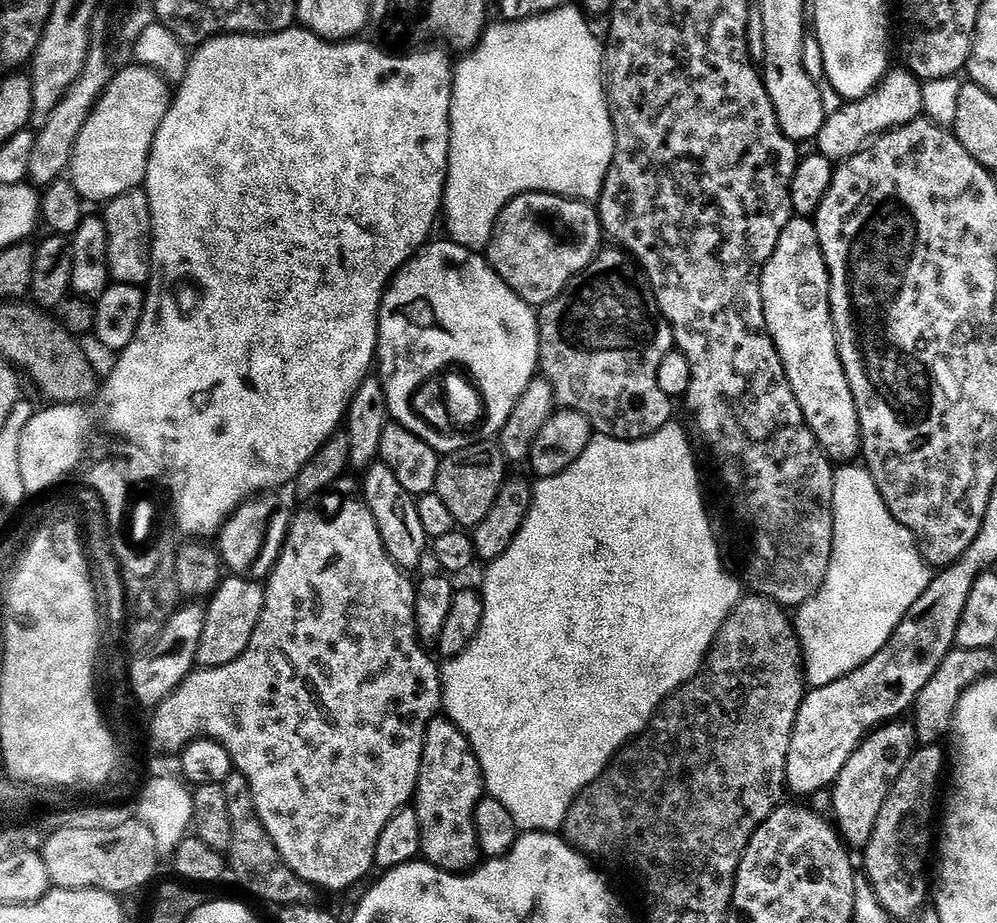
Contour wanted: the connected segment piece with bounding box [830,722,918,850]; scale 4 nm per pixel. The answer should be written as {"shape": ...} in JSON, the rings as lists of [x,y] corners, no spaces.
{"shape":[[[904,722],[885,723],[865,736],[864,741],[854,750],[854,754],[850,754],[850,762],[842,766],[842,774],[838,774],[835,784],[830,789],[833,812],[831,815],[849,849],[862,850],[868,845],[894,782],[898,782],[906,762],[918,747],[915,723],[900,723]]]}

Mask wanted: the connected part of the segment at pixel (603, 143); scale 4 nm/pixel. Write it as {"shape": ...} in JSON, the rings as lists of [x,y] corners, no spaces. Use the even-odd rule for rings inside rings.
{"shape":[[[570,3],[563,8],[552,9],[549,12],[542,13],[540,16],[527,17],[524,20],[514,20],[511,22],[496,22],[489,23],[484,29],[484,37],[480,39],[480,43],[463,57],[461,64],[455,65],[452,74],[452,105],[450,106],[450,122],[452,123],[452,137],[450,138],[450,154],[448,155],[448,187],[444,190],[444,206],[442,209],[443,223],[448,223],[447,239],[452,240],[458,246],[466,246],[466,250],[471,252],[483,253],[488,247],[488,243],[492,240],[492,231],[496,225],[496,219],[500,213],[500,209],[505,208],[515,196],[521,196],[524,192],[553,192],[556,196],[568,196],[572,200],[586,200],[589,202],[599,201],[602,194],[602,186],[606,182],[606,174],[610,171],[610,162],[614,159],[614,150],[616,149],[616,128],[612,125],[611,112],[608,109],[608,98],[605,92],[605,45],[596,37],[594,29],[588,25],[589,17],[585,15],[579,8],[576,9],[575,3]]]}

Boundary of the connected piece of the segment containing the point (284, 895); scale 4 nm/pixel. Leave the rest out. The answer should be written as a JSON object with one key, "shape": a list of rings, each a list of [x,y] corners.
{"shape":[[[234,770],[223,785],[226,802],[230,805],[230,826],[234,826],[234,838],[226,853],[231,875],[236,875],[237,882],[260,900],[269,900],[272,904],[278,904],[277,906],[315,905],[318,889],[300,878],[278,852],[278,846],[260,821],[248,779]]]}

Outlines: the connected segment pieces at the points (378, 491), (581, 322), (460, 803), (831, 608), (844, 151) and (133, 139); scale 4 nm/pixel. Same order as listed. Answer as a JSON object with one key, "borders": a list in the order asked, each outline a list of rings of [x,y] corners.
{"borders":[[[[377,462],[369,466],[362,476],[362,499],[368,509],[374,514],[374,522],[378,522],[378,530],[382,534],[382,540],[388,553],[399,568],[413,570],[424,560],[430,548],[430,537],[424,529],[424,520],[420,517],[420,508],[417,497],[414,497],[398,482],[394,470],[383,462]]],[[[601,247],[590,266],[578,273],[558,298],[539,309],[540,358],[543,375],[552,381],[556,402],[561,409],[581,412],[599,435],[637,440],[673,423],[674,400],[662,390],[658,372],[662,358],[673,351],[674,341],[668,319],[654,315],[654,297],[640,277],[640,265],[623,248],[610,247]]],[[[437,715],[430,722],[424,739],[422,750],[422,766],[420,767],[420,781],[416,787],[414,807],[418,814],[418,822],[422,826],[422,846],[420,856],[436,868],[447,872],[461,874],[472,871],[482,860],[480,846],[480,829],[476,826],[476,808],[480,801],[485,799],[484,774],[480,769],[480,762],[466,734],[447,715]]],[[[856,462],[841,463],[834,474],[834,546],[830,570],[818,595],[802,608],[808,619],[808,629],[802,632],[802,640],[806,645],[803,654],[807,683],[812,688],[830,686],[830,682],[858,670],[870,658],[874,658],[874,654],[878,654],[882,646],[890,642],[896,627],[904,621],[914,602],[922,598],[933,575],[933,569],[920,553],[915,536],[896,521],[872,473]]],[[[906,68],[891,69],[870,95],[833,109],[814,141],[817,153],[835,163],[843,163],[867,147],[876,137],[908,125],[923,113],[923,83]]],[[[133,63],[113,75],[104,93],[86,118],[76,139],[70,181],[81,200],[103,205],[127,192],[135,192],[148,177],[154,138],[172,103],[170,85],[160,73]]]]}

